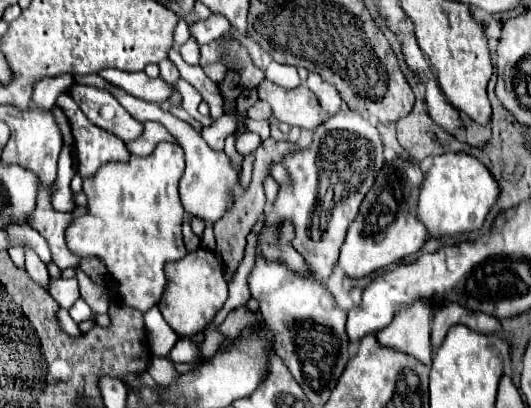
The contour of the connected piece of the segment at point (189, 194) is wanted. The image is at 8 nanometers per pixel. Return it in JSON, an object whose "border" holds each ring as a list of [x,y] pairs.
{"border":[[[96,73],[81,76],[73,75],[73,77],[80,84],[93,85],[109,90],[139,122],[157,120],[179,140],[179,144],[185,152],[185,172],[179,180],[179,198],[181,198],[181,204],[183,204],[187,216],[201,218],[203,222],[217,222],[227,212],[227,200],[231,200],[231,196],[237,192],[237,172],[231,166],[231,162],[229,162],[229,158],[224,151],[215,151],[209,148],[199,132],[188,123],[175,118],[171,112],[161,110],[157,104],[133,98],[131,94],[127,94],[123,90],[117,90],[115,86],[110,85]]]}

